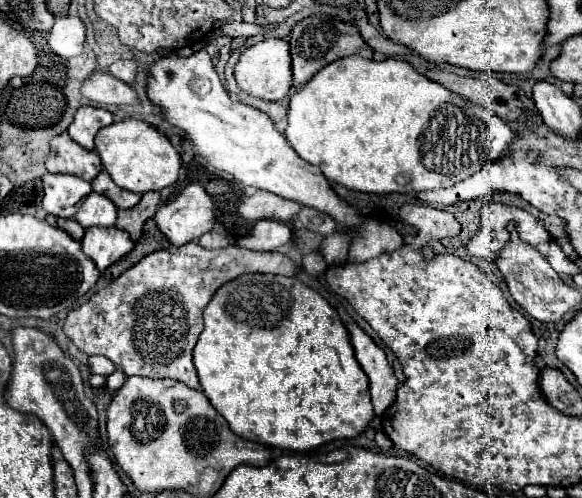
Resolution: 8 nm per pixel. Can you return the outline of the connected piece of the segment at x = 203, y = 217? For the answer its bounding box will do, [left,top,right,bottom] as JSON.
[154,183,212,247]

